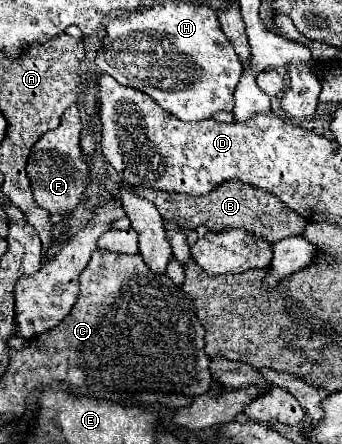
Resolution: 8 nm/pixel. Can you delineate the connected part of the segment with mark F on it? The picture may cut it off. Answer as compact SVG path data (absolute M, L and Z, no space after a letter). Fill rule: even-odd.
M73 105L63 113L61 125L45 133L31 149L31 155L27 161L27 175L31 181L33 197L37 205L47 209L49 213L73 211L81 203L85 189L91 183L89 163L81 157L81 147L79 147L81 129L83 129L81 115L79 115L79 109Z

